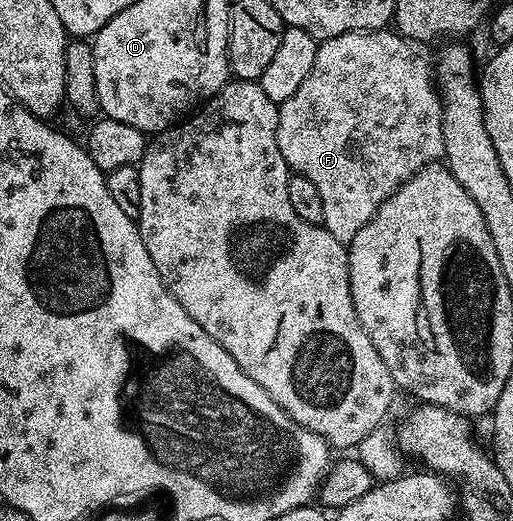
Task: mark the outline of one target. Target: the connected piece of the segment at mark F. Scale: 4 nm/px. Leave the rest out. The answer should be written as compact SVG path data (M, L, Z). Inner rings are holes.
M391 28L369 29L363 33L347 33L346 35L334 35L330 39L319 42L314 55L314 67L310 75L290 95L290 99L279 102L278 108L278 151L282 151L282 159L286 159L289 170L297 177L310 179L314 183L314 188L318 190L318 195L322 199L322 219L326 231L334 235L334 239L342 242L349 242L370 223L370 219L382 207L382 203L391 193L396 192L396 188L402 183L406 183L418 171L422 171L427 165L439 162L444 156L444 136L442 135L442 105L440 94L434 84L434 69L422 54L416 53L417 46L409 41L407 37L400 36Z

